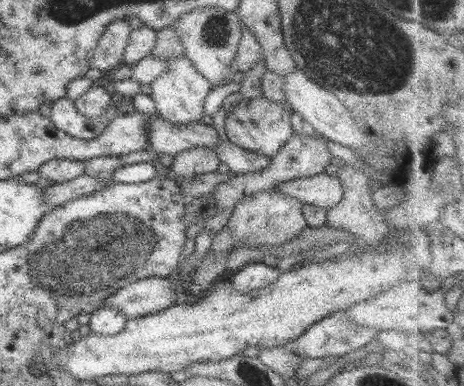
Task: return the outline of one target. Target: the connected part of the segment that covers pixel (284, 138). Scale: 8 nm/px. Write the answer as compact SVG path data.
M264 97L242 100L240 103L232 105L227 111L225 132L232 143L271 158L295 134L291 126L291 115L293 113L290 104L285 100L272 102Z

